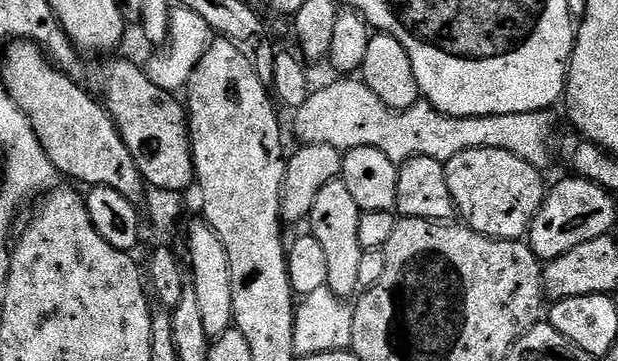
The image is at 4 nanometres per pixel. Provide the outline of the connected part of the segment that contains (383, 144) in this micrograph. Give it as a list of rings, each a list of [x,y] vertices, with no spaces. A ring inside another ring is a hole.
[[[333,79],[322,89],[314,88],[307,103],[292,114],[293,133],[301,145],[327,143],[348,151],[355,147],[375,147],[395,162],[412,157],[430,157],[439,162],[450,161],[459,151],[498,149],[511,151],[519,159],[545,171],[549,165],[549,144],[553,141],[553,113],[540,109],[530,113],[487,115],[486,117],[452,117],[440,113],[427,100],[406,109],[392,109],[367,87],[361,79]]]

